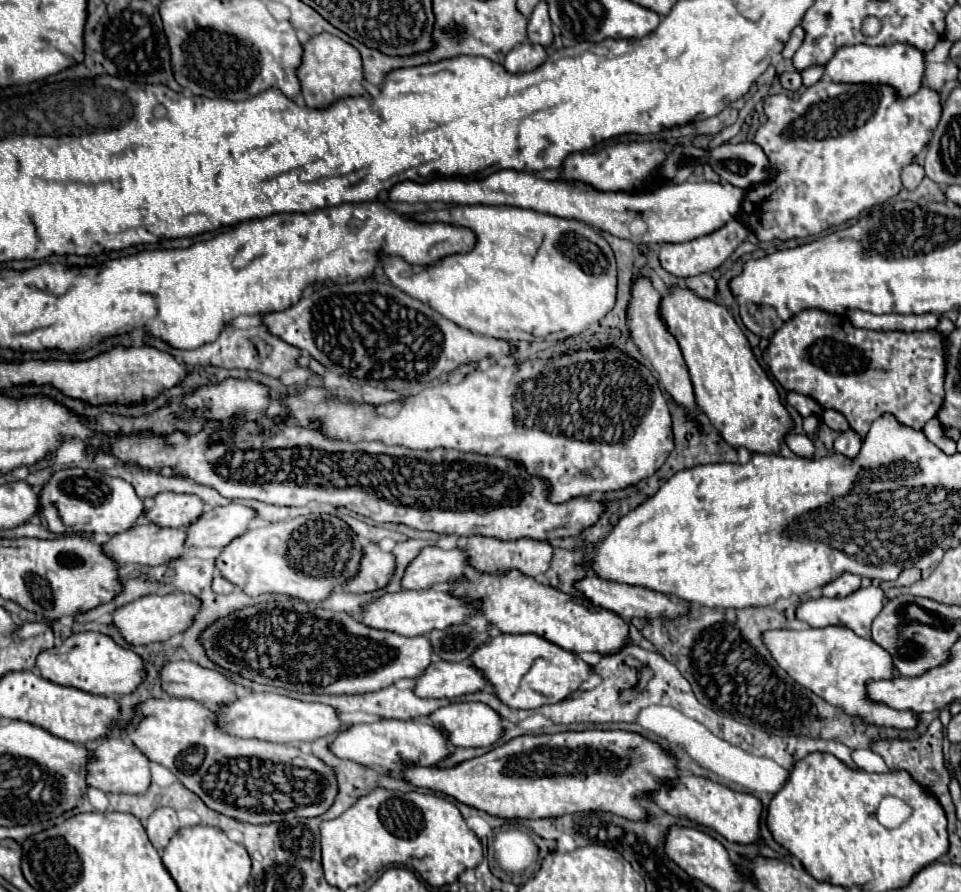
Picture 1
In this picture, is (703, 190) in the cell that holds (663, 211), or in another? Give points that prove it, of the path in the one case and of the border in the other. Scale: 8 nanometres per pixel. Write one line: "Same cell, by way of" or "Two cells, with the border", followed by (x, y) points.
Same cell, by way of (682, 191)

